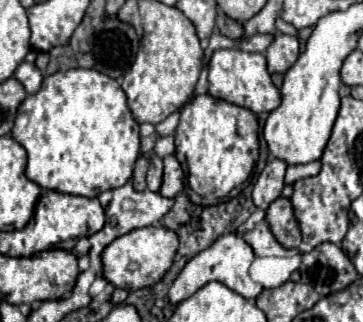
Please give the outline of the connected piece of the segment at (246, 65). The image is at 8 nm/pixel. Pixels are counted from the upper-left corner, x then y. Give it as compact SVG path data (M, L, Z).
M232 48L232 50L216 50L212 60L210 60L210 74L208 74L208 94L248 108L254 114L262 114L262 112L272 112L278 104L280 104L280 92L278 88L272 84L270 74L266 70L266 58L264 54L258 52L244 52L240 48Z

